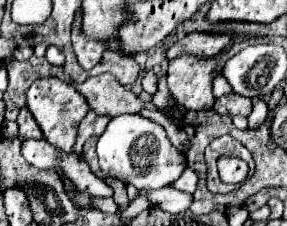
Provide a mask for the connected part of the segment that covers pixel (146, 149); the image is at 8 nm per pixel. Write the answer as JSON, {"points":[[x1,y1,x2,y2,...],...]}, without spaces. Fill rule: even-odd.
{"points":[[122,114,110,120,98,140,98,158,106,174,132,184,138,190,170,186,180,178,180,172,184,172,186,168,184,154,172,146,166,130,160,124,138,114]]}

